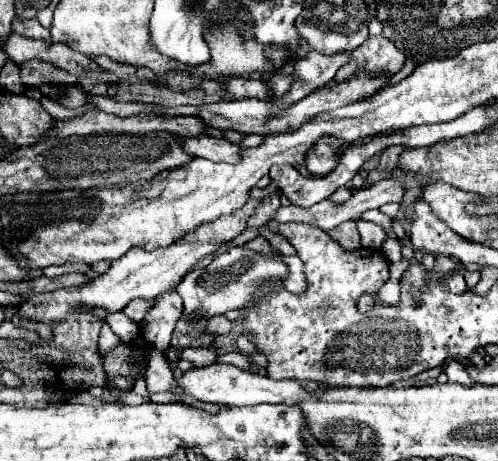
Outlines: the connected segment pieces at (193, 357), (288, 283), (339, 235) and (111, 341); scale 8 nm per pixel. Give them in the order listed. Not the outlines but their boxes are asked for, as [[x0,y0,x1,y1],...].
[[178,347,217,367],[283,256,307,294],[329,222,361,250],[99,320,120,355]]

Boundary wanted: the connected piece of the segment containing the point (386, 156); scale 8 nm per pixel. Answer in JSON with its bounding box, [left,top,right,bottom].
[365,146,403,186]

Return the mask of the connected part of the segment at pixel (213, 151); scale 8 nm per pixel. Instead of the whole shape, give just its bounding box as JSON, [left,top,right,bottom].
[185,136,241,162]

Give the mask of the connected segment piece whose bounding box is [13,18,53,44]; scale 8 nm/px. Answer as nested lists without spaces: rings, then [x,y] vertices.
[[[13,20],[13,32],[21,34],[25,37],[43,40],[43,42],[49,42],[53,44],[51,40],[51,34],[47,28],[43,28],[38,20]]]

